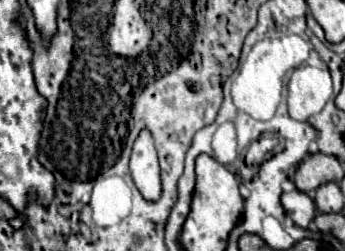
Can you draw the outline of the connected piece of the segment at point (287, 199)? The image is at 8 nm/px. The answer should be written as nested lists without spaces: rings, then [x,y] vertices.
[[[298,189],[290,193],[282,193],[282,205],[286,215],[298,225],[298,227],[308,227],[310,221],[316,217],[316,205],[314,199],[308,193],[302,193]]]

